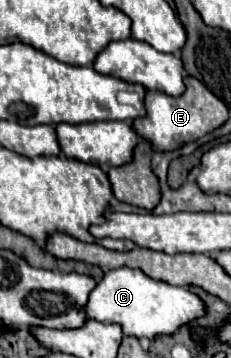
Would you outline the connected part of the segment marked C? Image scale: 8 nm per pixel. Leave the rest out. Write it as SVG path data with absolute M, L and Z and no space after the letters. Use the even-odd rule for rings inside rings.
M116 268L106 272L98 286L90 292L86 312L92 320L120 324L126 336L154 340L156 336L172 336L180 326L206 316L206 304L184 286L154 280L142 270Z

